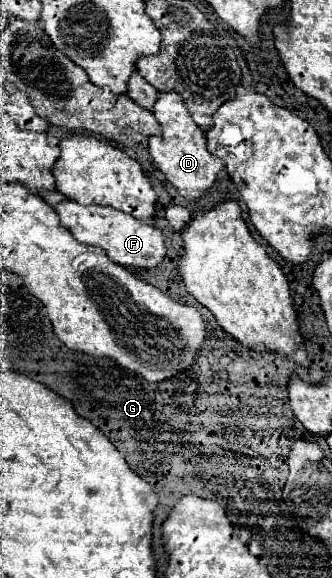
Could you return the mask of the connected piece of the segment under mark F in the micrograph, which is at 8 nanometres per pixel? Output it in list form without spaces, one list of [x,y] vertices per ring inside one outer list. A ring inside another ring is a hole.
[[[63,201],[55,207],[57,215],[61,217],[61,225],[71,231],[71,235],[85,245],[95,245],[101,247],[111,261],[123,267],[133,267],[133,269],[153,269],[157,267],[167,249],[165,249],[165,235],[151,225],[141,223],[139,219],[123,213],[123,211],[113,211],[113,207],[99,207],[99,205],[79,205],[75,201]]]

